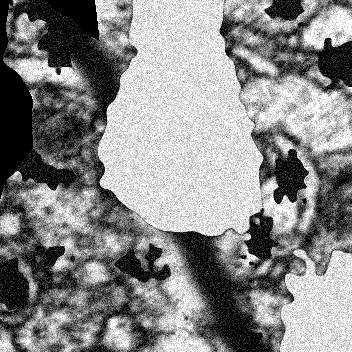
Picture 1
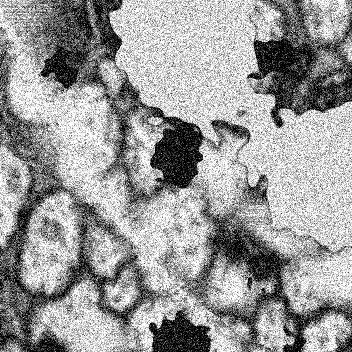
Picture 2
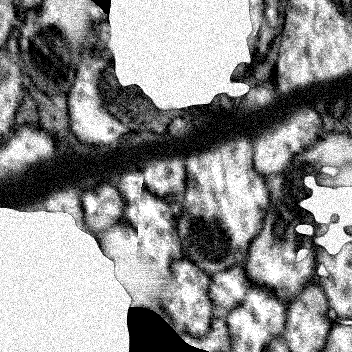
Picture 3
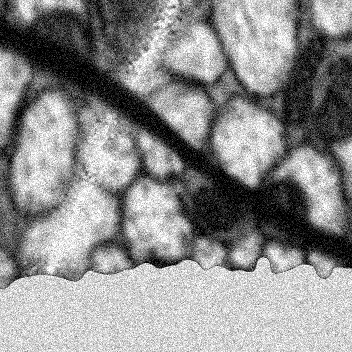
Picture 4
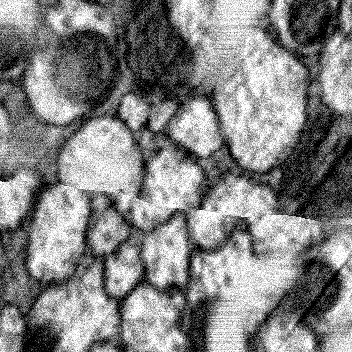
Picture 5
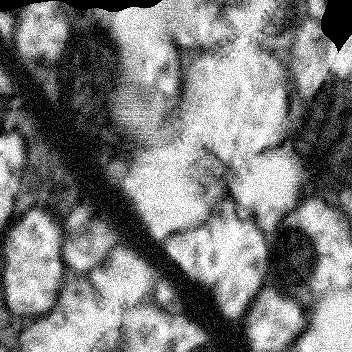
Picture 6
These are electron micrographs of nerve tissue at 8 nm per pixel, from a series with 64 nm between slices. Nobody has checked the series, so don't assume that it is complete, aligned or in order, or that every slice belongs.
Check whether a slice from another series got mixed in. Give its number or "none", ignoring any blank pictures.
1

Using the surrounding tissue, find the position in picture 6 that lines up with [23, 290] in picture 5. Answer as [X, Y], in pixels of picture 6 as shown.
[4, 326]

